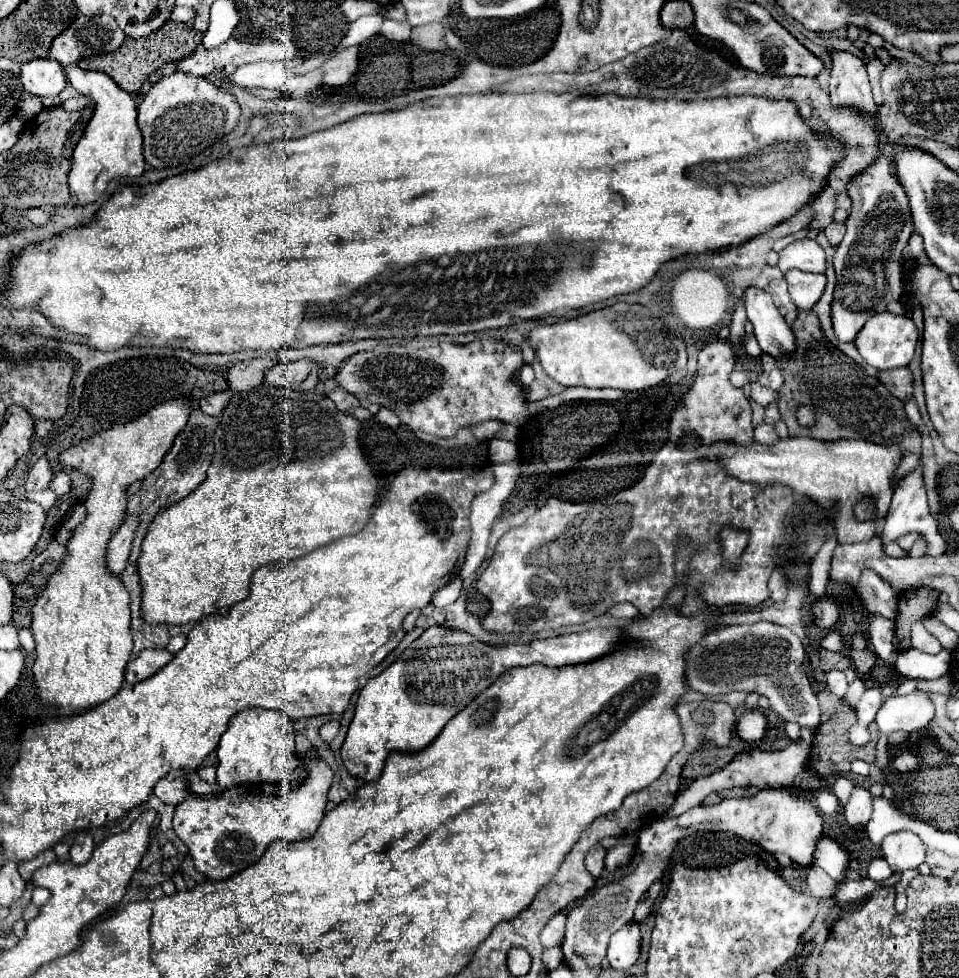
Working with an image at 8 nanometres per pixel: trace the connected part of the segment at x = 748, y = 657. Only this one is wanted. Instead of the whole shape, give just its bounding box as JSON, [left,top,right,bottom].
[685,623,821,731]

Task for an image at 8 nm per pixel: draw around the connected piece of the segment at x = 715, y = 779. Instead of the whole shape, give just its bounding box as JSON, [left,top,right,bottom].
[667,741,811,815]

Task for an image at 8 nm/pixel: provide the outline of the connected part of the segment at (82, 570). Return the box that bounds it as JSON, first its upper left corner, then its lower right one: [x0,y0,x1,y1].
[31,401,191,715]

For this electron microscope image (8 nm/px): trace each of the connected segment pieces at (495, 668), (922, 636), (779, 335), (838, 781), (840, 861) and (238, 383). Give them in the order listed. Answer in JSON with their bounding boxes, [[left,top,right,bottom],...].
[[341,625,621,781],[911,621,943,653],[745,287,795,355],[831,775,853,805],[817,837,851,883],[227,359,275,391]]

